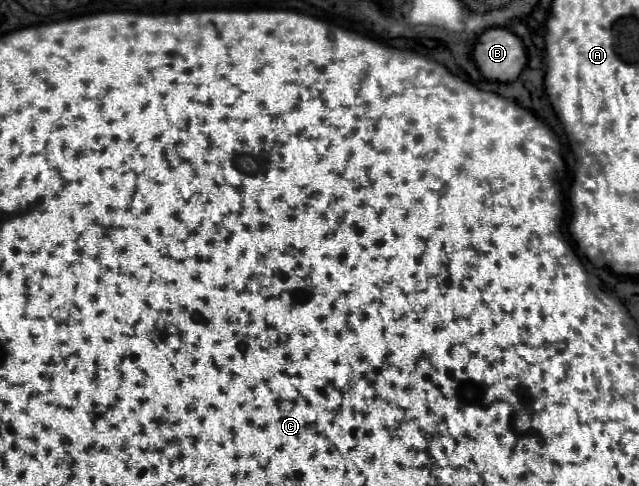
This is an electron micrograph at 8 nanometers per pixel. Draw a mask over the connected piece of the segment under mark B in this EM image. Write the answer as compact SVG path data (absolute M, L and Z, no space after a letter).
M505 28L485 30L473 58L481 74L493 82L515 82L527 64L523 42Z

